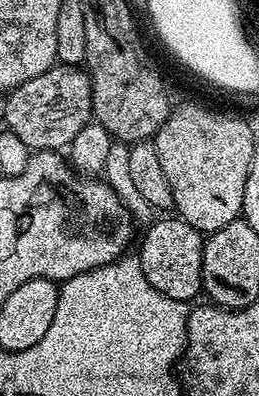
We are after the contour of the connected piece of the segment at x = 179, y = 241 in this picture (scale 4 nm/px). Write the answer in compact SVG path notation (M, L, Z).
M159 217L159 220L143 235L143 244L137 250L137 258L145 273L145 281L165 297L187 303L203 290L204 232L197 230L178 217Z

